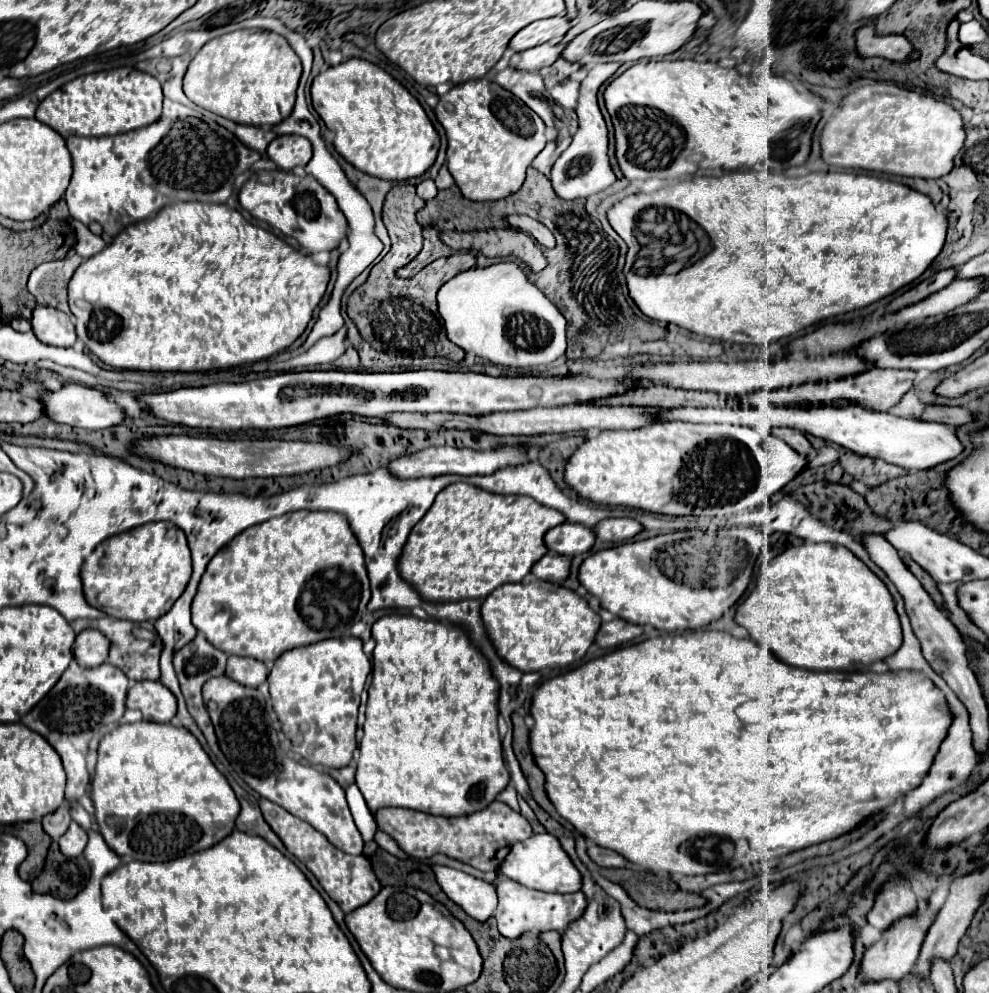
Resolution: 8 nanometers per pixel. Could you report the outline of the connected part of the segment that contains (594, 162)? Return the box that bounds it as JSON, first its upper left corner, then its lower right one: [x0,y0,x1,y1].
[551,62,621,200]

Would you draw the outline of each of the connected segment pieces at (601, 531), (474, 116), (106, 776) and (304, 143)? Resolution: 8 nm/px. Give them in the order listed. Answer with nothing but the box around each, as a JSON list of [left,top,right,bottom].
[[595,518,643,542],[435,78,547,200],[91,720,239,862],[267,136,311,170]]

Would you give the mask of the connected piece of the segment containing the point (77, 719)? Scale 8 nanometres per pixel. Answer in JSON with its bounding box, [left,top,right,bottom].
[21,660,127,808]

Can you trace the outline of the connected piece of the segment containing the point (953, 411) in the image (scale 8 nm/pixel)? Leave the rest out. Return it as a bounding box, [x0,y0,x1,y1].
[921,406,971,426]

